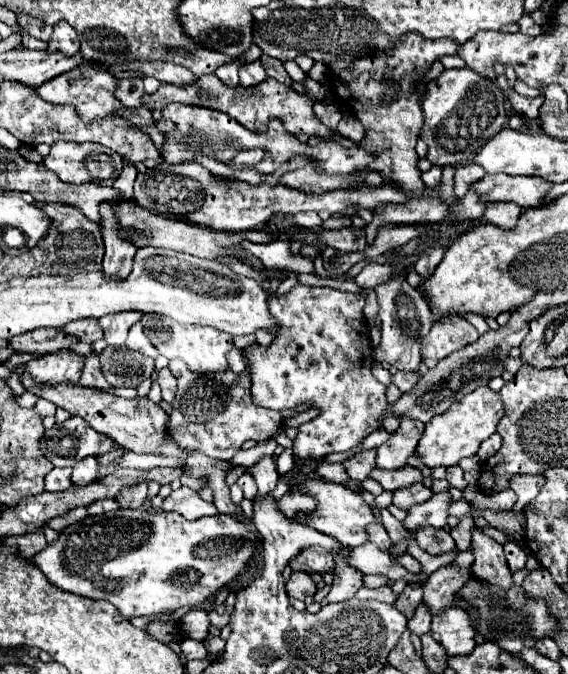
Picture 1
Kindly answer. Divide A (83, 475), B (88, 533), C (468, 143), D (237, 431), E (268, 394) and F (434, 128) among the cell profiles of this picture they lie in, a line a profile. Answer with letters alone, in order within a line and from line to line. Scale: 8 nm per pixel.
A
B
C F
D
E

